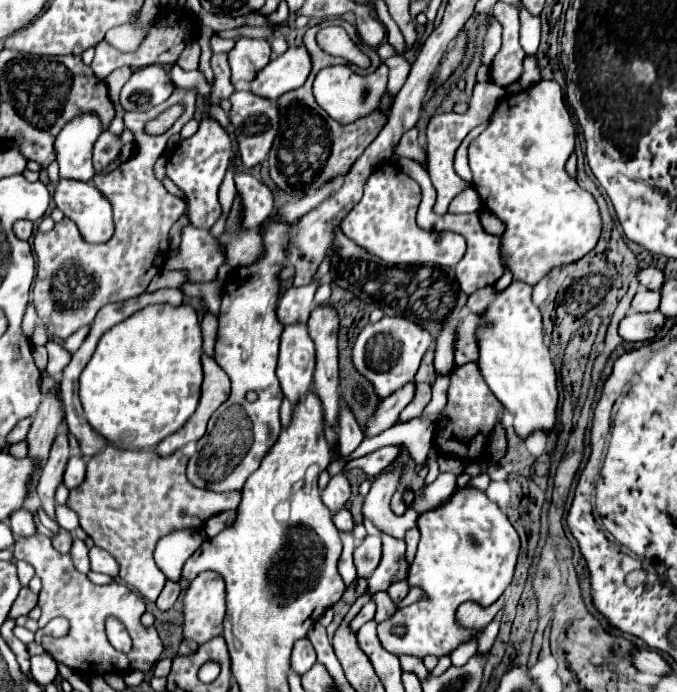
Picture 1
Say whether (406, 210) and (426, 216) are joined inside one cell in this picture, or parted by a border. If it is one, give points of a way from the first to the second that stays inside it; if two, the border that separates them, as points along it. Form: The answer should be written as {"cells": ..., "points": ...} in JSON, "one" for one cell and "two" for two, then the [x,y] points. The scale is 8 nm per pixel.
{"cells":"two","points":[[420,186],[421,203],[419,205],[417,212],[417,224],[422,229],[425,229],[425,231],[440,231],[441,233],[442,231],[450,231]]}

